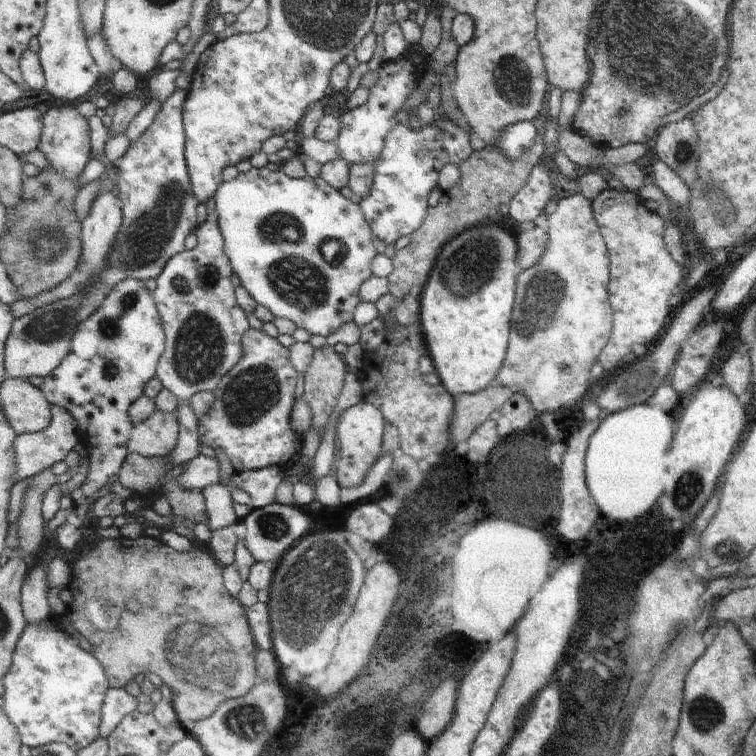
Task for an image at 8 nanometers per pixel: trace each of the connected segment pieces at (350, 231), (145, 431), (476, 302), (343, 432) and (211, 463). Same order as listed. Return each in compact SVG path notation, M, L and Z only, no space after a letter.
M265 167L224 182L214 200L231 267L258 305L325 339L354 320L356 309L363 304L361 286L372 278L371 266L378 254L373 246L374 233L358 201L347 200L320 176L293 179L282 170L271 172Z
M156 412L145 423L134 426L128 450L143 457L169 457L176 448L180 434L177 412Z
M494 221L463 232L444 247L427 285L419 293L423 338L434 364L437 380L452 396L476 394L490 387L505 364L510 342L511 312L515 306L515 284L519 270L519 246L513 234Z
M362 400L348 408L340 415L337 425L337 439L339 439L339 454L335 463L336 480L342 488L359 488L371 467L384 457L384 437L387 422L381 410L368 401Z
M198 455L189 463L185 463L182 473L177 478L184 490L202 492L210 485L219 483L219 462L217 459Z

